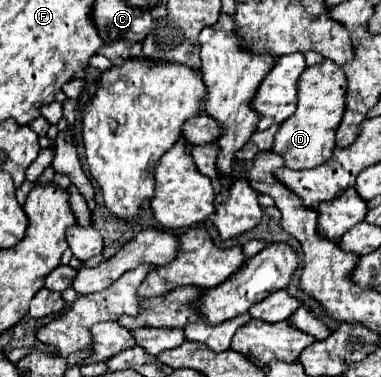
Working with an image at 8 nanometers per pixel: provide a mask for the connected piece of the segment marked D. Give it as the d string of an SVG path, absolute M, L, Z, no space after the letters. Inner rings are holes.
M320 61L308 67L298 81L298 109L286 119L276 137L272 151L286 159L286 167L290 169L312 169L328 161L336 147L336 131L342 123L342 113L346 111L346 73L342 73L342 65L334 65L334 61Z

